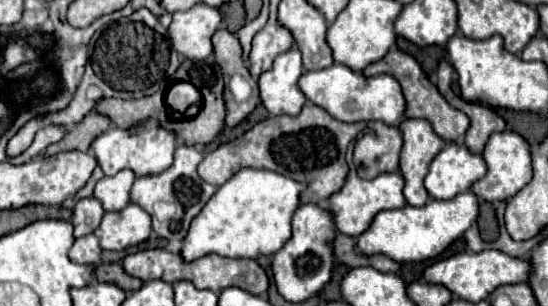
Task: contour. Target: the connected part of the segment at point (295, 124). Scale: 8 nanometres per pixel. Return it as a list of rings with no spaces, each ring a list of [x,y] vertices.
[[[306,103],[300,111],[300,115],[270,115],[268,119],[256,123],[248,133],[242,137],[220,145],[216,151],[208,153],[204,161],[198,165],[198,173],[204,181],[212,185],[224,185],[238,169],[254,167],[254,169],[270,169],[276,173],[282,173],[286,177],[294,177],[294,181],[306,183],[306,203],[318,203],[328,201],[334,193],[338,193],[346,181],[348,167],[344,161],[346,147],[356,135],[360,135],[364,129],[372,129],[386,145],[388,153],[384,157],[384,173],[396,171],[400,161],[400,149],[402,149],[402,133],[398,127],[388,127],[380,121],[362,121],[362,123],[342,123],[330,117],[322,107],[316,107],[312,103]]]

